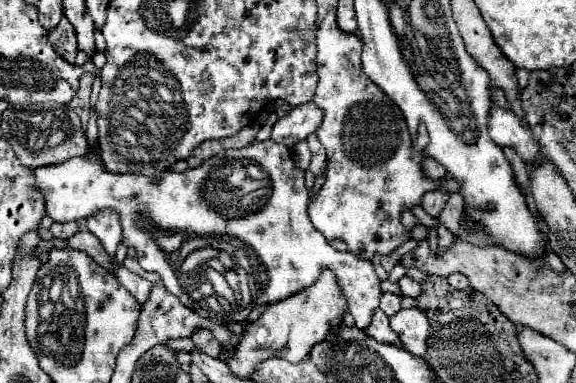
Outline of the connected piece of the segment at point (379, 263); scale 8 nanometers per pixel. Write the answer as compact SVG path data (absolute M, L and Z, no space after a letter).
M374 254L372 264L374 264L374 270L376 270L378 278L380 278L380 280L386 280L388 274L390 274L390 270L392 270L394 264L396 264L396 256L392 256L392 254L386 254L386 256L384 256L384 254Z

